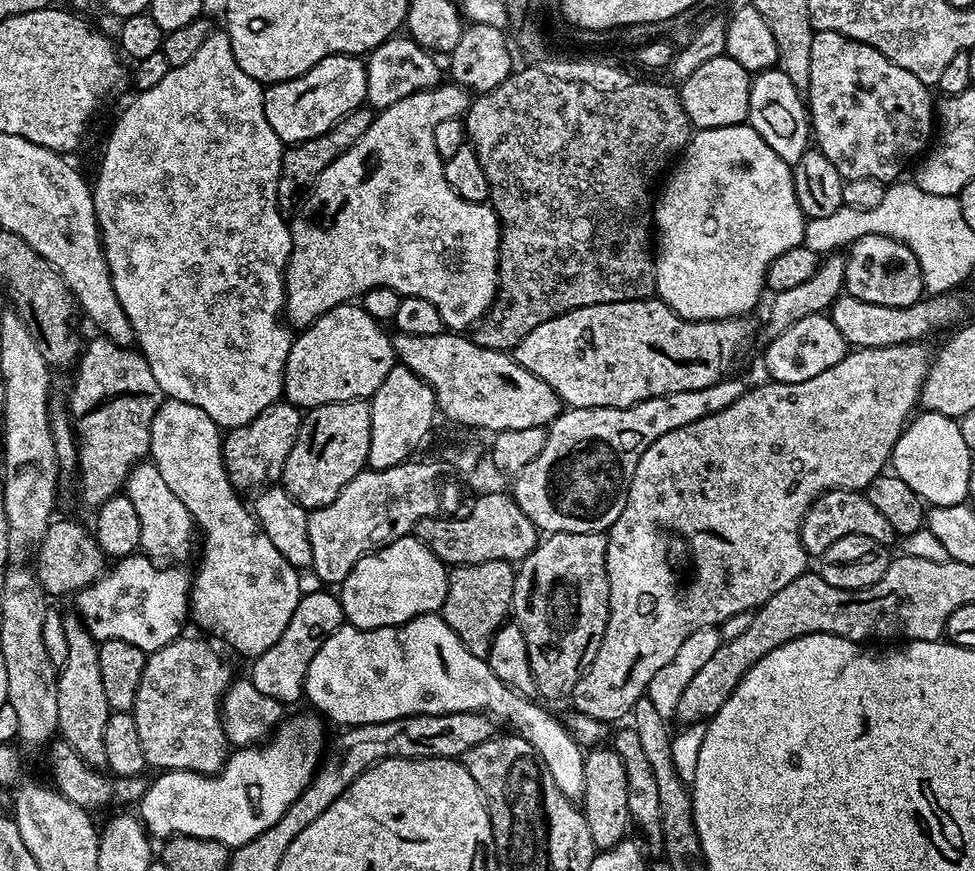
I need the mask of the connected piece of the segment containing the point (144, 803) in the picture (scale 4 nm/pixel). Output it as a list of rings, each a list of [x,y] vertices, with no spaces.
[[[289,715],[263,747],[237,747],[215,774],[161,771],[138,801],[138,815],[149,837],[210,838],[235,850],[274,826],[312,781],[321,763],[326,724],[319,715],[311,715]]]

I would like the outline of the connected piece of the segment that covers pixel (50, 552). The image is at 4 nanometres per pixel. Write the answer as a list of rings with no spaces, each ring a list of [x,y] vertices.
[[[53,519],[44,537],[36,544],[34,554],[36,554],[34,571],[38,582],[52,598],[87,588],[89,584],[100,579],[106,568],[106,557],[100,549],[97,537],[72,520]]]

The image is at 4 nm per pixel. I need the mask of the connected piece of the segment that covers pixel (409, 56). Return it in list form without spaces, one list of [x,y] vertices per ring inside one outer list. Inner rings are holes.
[[[397,34],[391,40],[382,42],[376,49],[367,53],[364,69],[366,70],[366,94],[368,95],[367,103],[373,109],[383,110],[394,106],[394,102],[402,102],[402,98],[406,98],[415,92],[421,92],[427,88],[435,88],[441,83],[440,68],[442,72],[442,64],[440,64],[435,55],[429,52],[427,48],[423,48],[421,44],[417,44],[415,40],[404,34]]]

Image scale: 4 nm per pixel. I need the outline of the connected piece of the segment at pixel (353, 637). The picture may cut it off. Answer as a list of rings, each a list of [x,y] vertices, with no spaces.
[[[443,615],[415,616],[404,624],[392,628],[354,628],[342,626],[322,642],[314,662],[306,670],[304,696],[313,704],[315,711],[325,721],[333,720],[343,726],[377,724],[390,722],[394,718],[414,714],[450,714],[451,712],[482,712],[497,721],[509,724],[515,735],[521,736],[540,755],[540,761],[550,770],[554,786],[566,794],[566,798],[576,802],[584,794],[585,749],[578,743],[563,723],[560,724],[543,708],[543,703],[535,704],[535,699],[523,696],[508,684],[504,684],[490,670],[487,659],[470,654],[454,630],[444,621]]]

